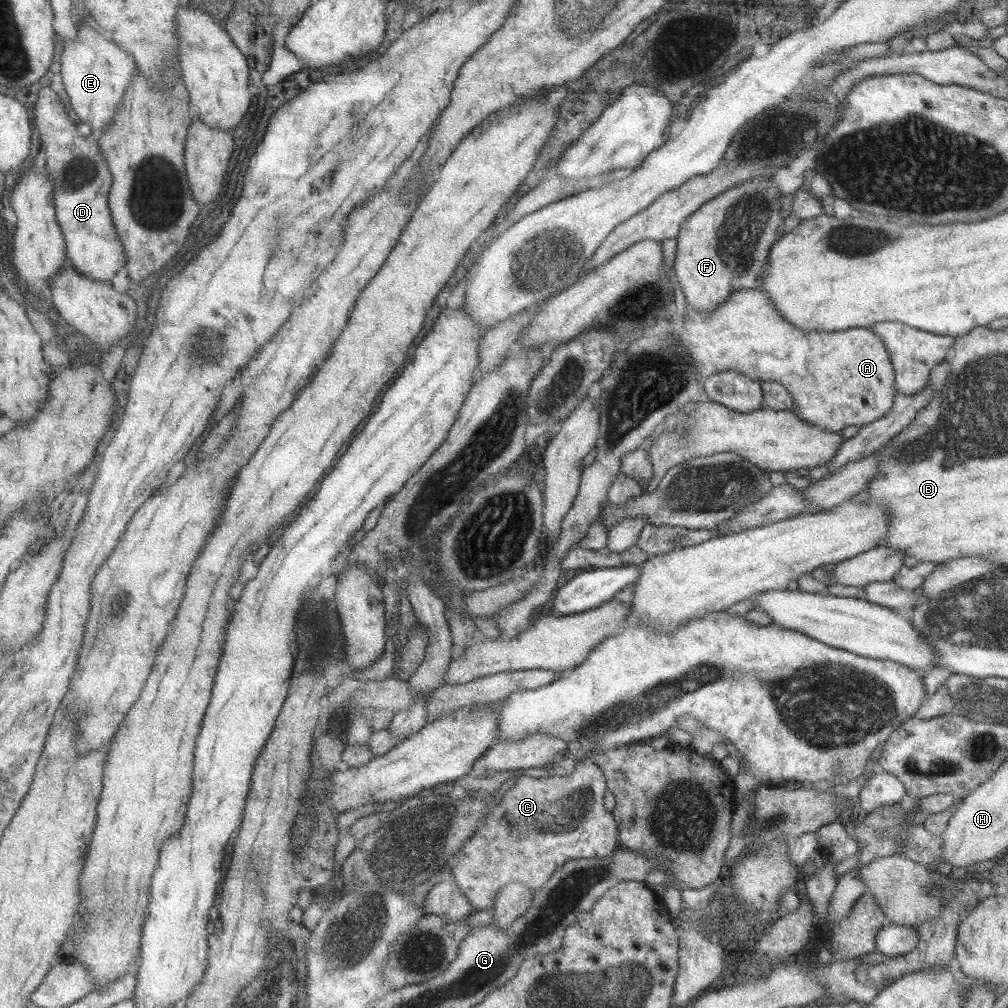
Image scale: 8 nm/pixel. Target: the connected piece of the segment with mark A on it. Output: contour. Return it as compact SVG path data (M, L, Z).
M756 288L737 289L730 295L715 312L699 314L688 309L682 318L683 324L677 329L671 329L671 318L667 318L666 332L672 334L680 348L690 356L697 378L704 380L717 371L733 370L751 380L775 381L789 393L791 411L799 420L829 432L838 432L845 426L869 424L891 410L896 393L894 370L889 353L870 327L848 328L845 332L803 332L781 317Z

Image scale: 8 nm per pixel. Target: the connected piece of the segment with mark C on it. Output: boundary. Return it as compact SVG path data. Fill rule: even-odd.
M585 753L586 757L583 761L579 761L575 766L574 771L566 776L551 776L548 778L531 778L531 776L522 776L514 779L513 785L503 795L502 800L494 807L490 814L486 817L484 822L478 828L476 835L466 842L466 845L458 852L457 858L454 859L451 873L454 875L454 882L459 885L459 888L467 895L469 902L472 902L477 910L490 910L493 908L496 899L500 896L500 892L504 887L513 882L520 882L525 884L528 888L532 888L535 892L545 888L550 878L557 872L564 864L570 860L583 858L603 858L609 856L613 851L617 850L619 845L617 823L613 813L607 812L603 808L603 794L605 794L606 783L603 777L602 770L591 762L588 757L590 753Z

